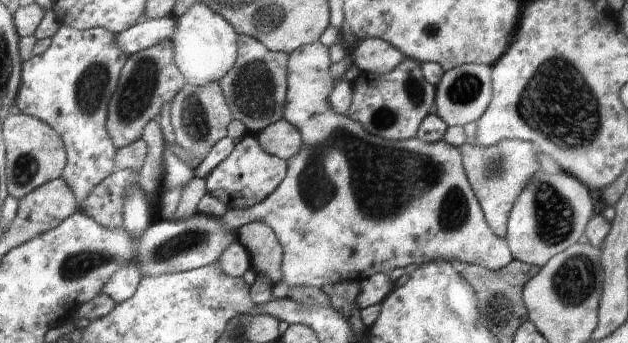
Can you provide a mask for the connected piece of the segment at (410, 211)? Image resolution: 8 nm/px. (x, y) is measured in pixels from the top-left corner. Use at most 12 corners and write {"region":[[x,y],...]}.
{"region":[[329,53],[291,55],[302,151],[262,203],[275,298],[515,257],[444,140],[331,110]]}

